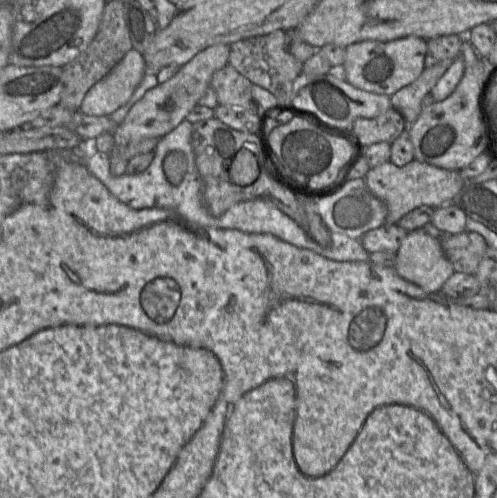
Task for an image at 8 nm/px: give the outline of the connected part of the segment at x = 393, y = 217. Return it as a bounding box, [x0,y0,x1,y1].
[365,159,467,225]

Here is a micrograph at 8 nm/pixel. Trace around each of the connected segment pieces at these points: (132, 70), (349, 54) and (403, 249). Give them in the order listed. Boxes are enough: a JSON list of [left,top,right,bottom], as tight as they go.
[[79,48,146,116],[344,36,427,96],[394,229,455,293]]

